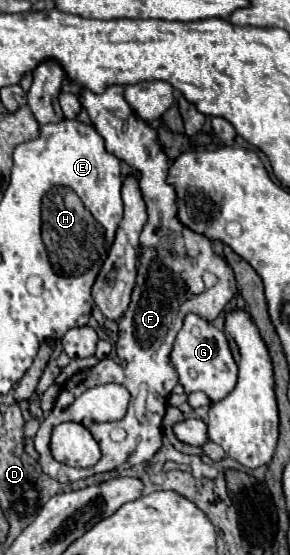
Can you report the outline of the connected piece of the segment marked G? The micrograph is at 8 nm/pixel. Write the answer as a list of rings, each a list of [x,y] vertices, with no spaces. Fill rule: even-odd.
[[[189,314],[185,318],[183,328],[177,334],[177,340],[173,344],[171,360],[179,374],[179,384],[183,384],[187,394],[203,392],[209,396],[211,402],[219,402],[237,384],[237,364],[233,360],[225,334],[195,314]]]

